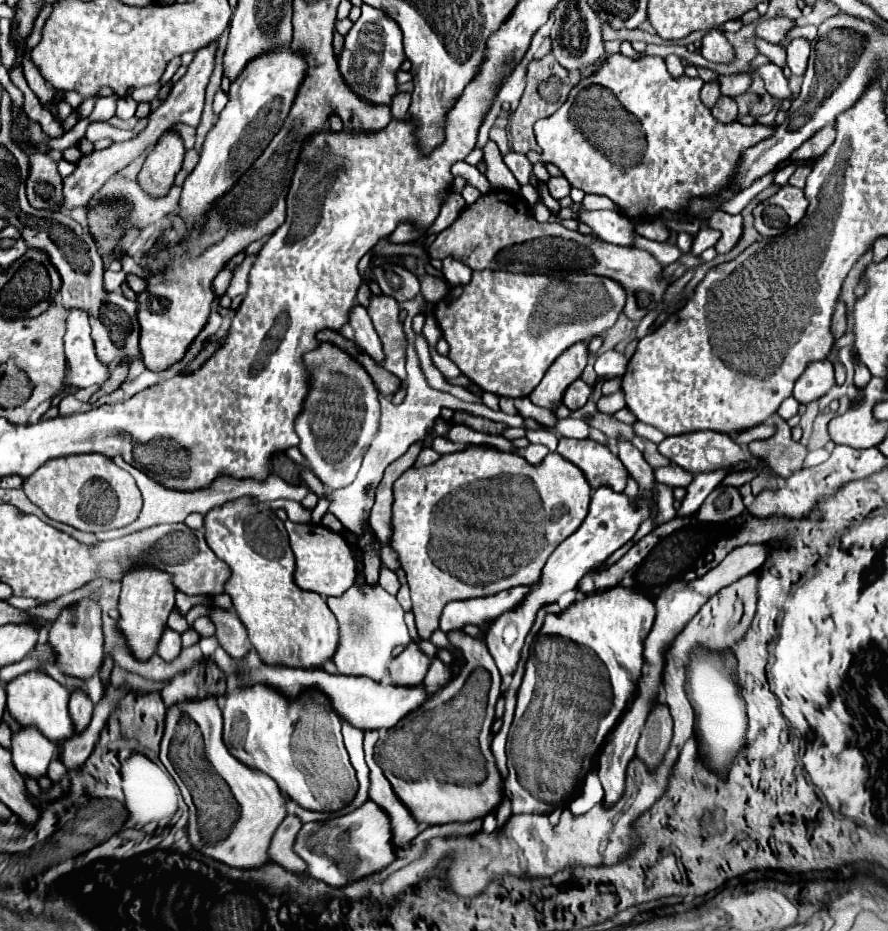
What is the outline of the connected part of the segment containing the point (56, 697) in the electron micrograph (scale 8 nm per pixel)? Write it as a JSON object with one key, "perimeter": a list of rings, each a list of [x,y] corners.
{"perimeter":[[[40,669],[28,671],[18,675],[16,679],[12,679],[6,685],[6,693],[8,693],[8,709],[10,715],[20,723],[20,725],[30,725],[36,727],[38,731],[42,731],[42,735],[46,735],[52,743],[58,743],[62,739],[74,737],[76,729],[74,729],[74,721],[70,719],[70,691],[60,685],[56,679],[52,679],[50,675],[46,675]]]}

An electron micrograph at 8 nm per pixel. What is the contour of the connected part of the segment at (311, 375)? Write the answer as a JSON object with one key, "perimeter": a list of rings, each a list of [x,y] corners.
{"perimeter":[[[320,343],[316,349],[308,351],[304,355],[304,367],[308,375],[308,395],[304,399],[300,415],[296,417],[296,433],[300,437],[298,449],[302,451],[306,465],[324,483],[324,487],[340,489],[356,479],[356,473],[366,455],[366,447],[370,447],[374,435],[378,433],[378,421],[382,413],[378,389],[362,363],[334,343]]]}

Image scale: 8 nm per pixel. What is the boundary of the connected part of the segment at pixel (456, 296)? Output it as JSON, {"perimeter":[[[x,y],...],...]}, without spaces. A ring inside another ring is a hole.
{"perimeter":[[[474,271],[468,285],[456,285],[436,303],[436,319],[450,345],[450,359],[484,391],[526,397],[542,381],[554,359],[578,341],[604,335],[618,319],[626,291],[602,275],[516,275]]]}

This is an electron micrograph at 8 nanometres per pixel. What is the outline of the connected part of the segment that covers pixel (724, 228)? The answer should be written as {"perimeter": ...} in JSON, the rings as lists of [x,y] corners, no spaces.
{"perimeter":[[[716,211],[708,217],[706,227],[722,233],[718,243],[714,245],[714,249],[718,253],[726,253],[736,245],[736,241],[742,235],[742,215],[730,215],[730,213],[724,213],[724,211]]]}

